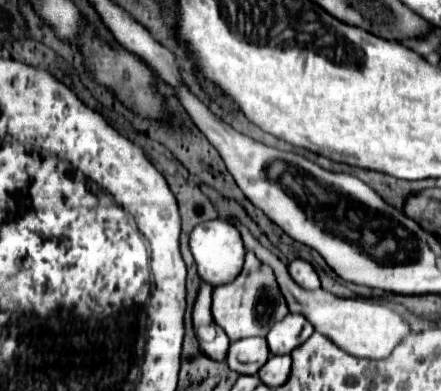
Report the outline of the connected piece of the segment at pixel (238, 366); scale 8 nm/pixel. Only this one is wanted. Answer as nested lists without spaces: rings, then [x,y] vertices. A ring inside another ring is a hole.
[[[244,338],[230,344],[226,364],[238,374],[258,374],[268,358],[270,350],[266,338]]]

